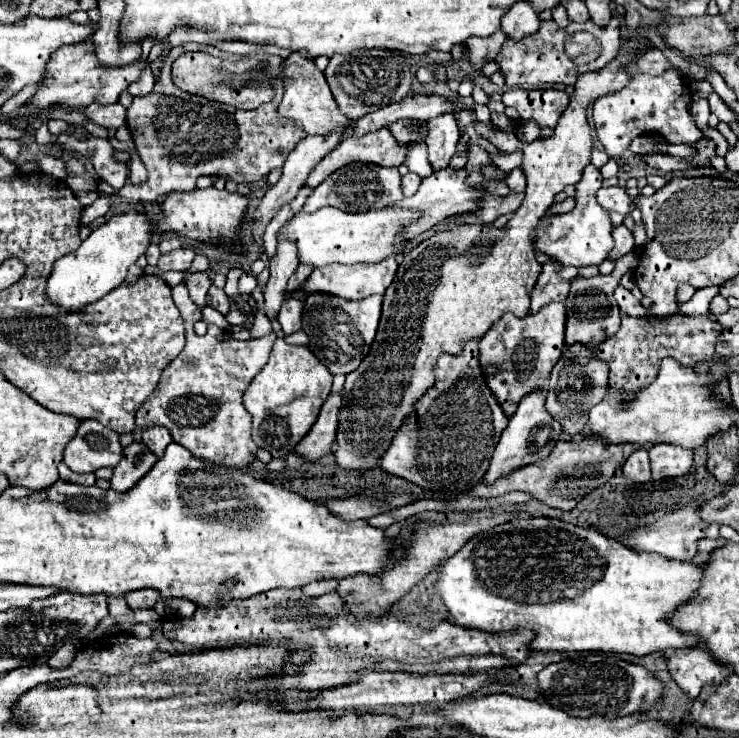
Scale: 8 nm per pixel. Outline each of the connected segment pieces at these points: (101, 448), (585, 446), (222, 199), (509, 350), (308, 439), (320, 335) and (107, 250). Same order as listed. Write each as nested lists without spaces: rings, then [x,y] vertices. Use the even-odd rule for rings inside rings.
[[[82,420],[76,436],[64,450],[64,464],[72,472],[96,472],[98,468],[114,468],[122,458],[118,434],[104,428],[98,420]]]
[[[590,436],[588,440],[578,442],[578,444],[560,442],[554,446],[550,456],[538,460],[536,464],[516,468],[510,474],[500,476],[494,484],[486,484],[482,480],[480,484],[476,484],[474,488],[470,488],[464,494],[468,494],[472,498],[496,498],[496,496],[504,496],[510,490],[524,490],[524,492],[532,494],[534,498],[546,502],[548,506],[572,510],[584,494],[606,484],[606,480],[610,480],[614,476],[616,466],[622,466],[622,460],[626,460],[626,456],[630,456],[630,452],[634,452],[634,448],[618,448],[614,444],[602,444],[602,440],[594,440],[594,436]]]
[[[196,188],[192,192],[168,192],[164,194],[164,200],[160,202],[160,218],[156,220],[156,230],[160,234],[174,232],[180,236],[188,236],[200,242],[212,242],[212,244],[232,244],[236,236],[236,228],[242,222],[244,210],[246,210],[248,198],[240,196],[238,192],[228,190],[216,190],[210,188]]]
[[[552,302],[536,314],[516,318],[506,312],[480,340],[480,364],[486,374],[486,382],[498,398],[506,416],[512,416],[518,400],[534,388],[546,388],[550,368],[558,360],[564,348],[566,330],[566,306],[564,302]]]
[[[332,392],[326,398],[326,402],[324,402],[324,406],[318,414],[318,420],[314,422],[310,432],[296,446],[298,454],[306,456],[308,460],[318,460],[320,456],[330,452],[330,448],[336,440],[338,414],[342,410],[342,404],[344,404],[344,394],[342,392]]]
[[[312,292],[304,300],[302,330],[310,338],[310,350],[322,360],[332,374],[348,374],[360,366],[374,340],[380,320],[382,296],[370,296],[362,300],[346,300],[334,294]]]
[[[126,212],[112,216],[80,244],[78,250],[58,258],[46,280],[46,298],[66,312],[80,312],[90,302],[100,300],[110,290],[120,286],[126,278],[130,264],[146,252],[150,244],[152,226],[144,214]]]

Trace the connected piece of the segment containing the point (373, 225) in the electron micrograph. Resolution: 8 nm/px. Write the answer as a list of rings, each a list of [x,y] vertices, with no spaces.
[[[320,208],[312,214],[298,212],[290,220],[286,220],[280,230],[278,238],[286,238],[298,248],[300,264],[310,264],[314,268],[328,266],[328,264],[354,264],[354,262],[378,262],[390,254],[400,254],[406,240],[398,236],[398,228],[404,222],[418,218],[416,212],[398,210],[398,208],[384,208],[384,210],[370,210],[348,214],[338,208]]]

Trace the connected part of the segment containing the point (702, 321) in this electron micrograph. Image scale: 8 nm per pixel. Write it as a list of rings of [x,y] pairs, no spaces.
[[[624,314],[620,330],[596,348],[596,356],[610,366],[610,388],[626,388],[626,392],[630,392],[630,388],[642,388],[642,384],[654,376],[660,358],[670,356],[686,366],[706,360],[706,356],[714,354],[714,340],[720,332],[722,326],[704,316],[676,314],[666,320],[654,320],[652,316],[632,318]]]

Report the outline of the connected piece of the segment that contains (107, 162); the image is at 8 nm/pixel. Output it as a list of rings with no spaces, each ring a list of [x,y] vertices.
[[[62,132],[56,140],[66,152],[78,152],[96,168],[96,174],[100,180],[108,182],[112,188],[122,188],[128,180],[128,166],[126,162],[116,162],[112,156],[112,144],[106,138],[94,138],[88,136],[84,140],[74,138],[70,132]]]

